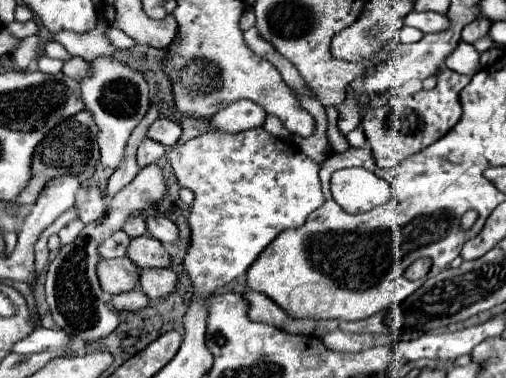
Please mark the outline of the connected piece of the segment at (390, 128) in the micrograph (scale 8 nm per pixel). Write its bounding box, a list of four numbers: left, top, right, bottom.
[362,68,470,168]

